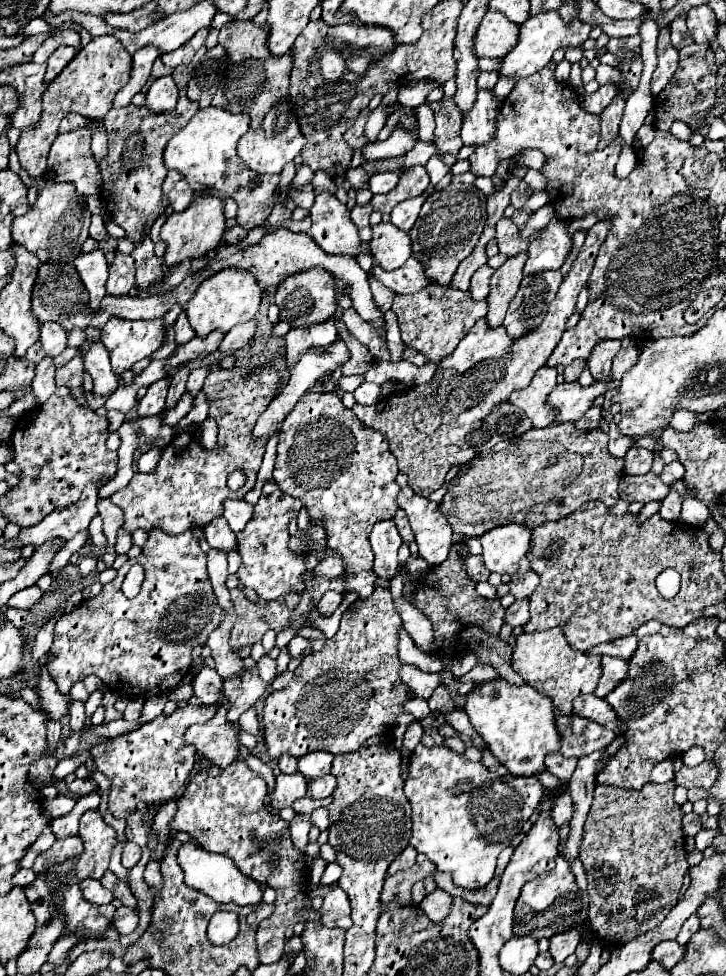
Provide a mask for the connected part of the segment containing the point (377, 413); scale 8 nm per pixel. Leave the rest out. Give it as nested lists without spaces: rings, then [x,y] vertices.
[[[611,216],[599,220],[587,232],[585,244],[577,254],[575,262],[571,264],[569,274],[563,278],[559,286],[559,294],[551,302],[541,326],[531,330],[531,334],[519,338],[513,344],[509,356],[483,360],[463,374],[455,370],[443,370],[435,374],[433,380],[429,380],[427,384],[409,386],[403,394],[389,394],[373,406],[363,406],[363,404],[353,406],[353,412],[367,426],[379,430],[389,438],[391,452],[399,462],[399,470],[409,476],[409,486],[415,490],[415,494],[429,496],[431,492],[439,490],[451,466],[467,464],[477,456],[477,452],[467,444],[467,434],[471,432],[471,426],[483,420],[497,404],[505,402],[513,390],[527,386],[533,374],[551,356],[561,334],[565,332],[565,322],[575,310],[577,296],[581,288],[587,284],[597,252],[603,240],[607,238],[609,230],[611,230]]]

